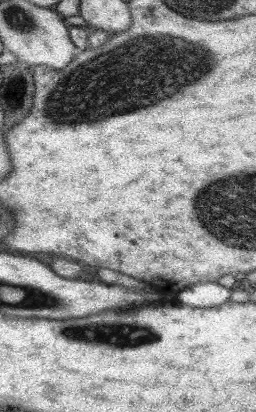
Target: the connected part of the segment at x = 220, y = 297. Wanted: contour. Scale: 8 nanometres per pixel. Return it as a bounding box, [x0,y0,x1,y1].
[177,282,231,308]

